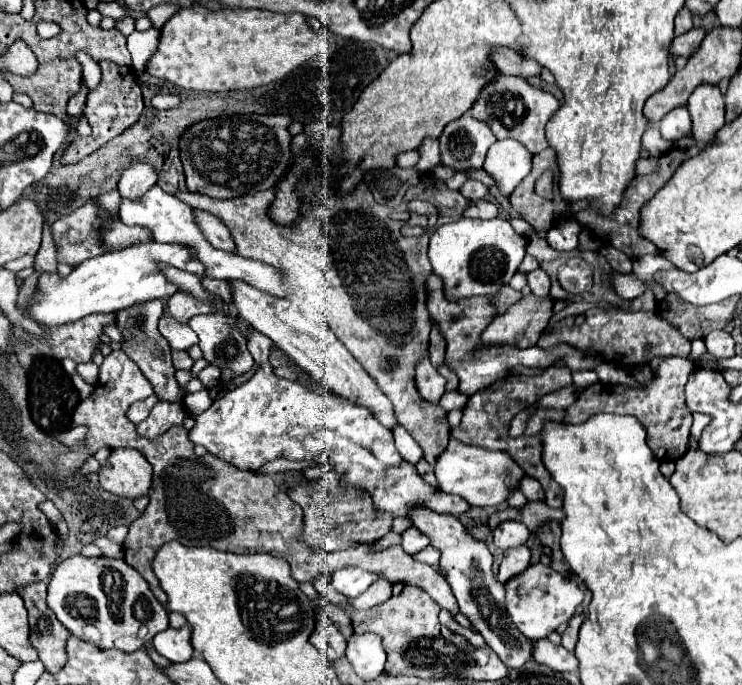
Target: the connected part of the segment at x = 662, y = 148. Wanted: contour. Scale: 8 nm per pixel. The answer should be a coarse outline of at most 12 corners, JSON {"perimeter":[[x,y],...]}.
{"perimeter":[[649,125],[642,146],[651,157],[661,157],[671,143],[657,125]]}

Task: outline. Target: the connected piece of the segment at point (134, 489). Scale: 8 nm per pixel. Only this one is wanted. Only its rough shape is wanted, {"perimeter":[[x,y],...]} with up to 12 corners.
{"perimeter":[[115,449],[99,469],[103,489],[133,501],[153,469],[139,451]]}

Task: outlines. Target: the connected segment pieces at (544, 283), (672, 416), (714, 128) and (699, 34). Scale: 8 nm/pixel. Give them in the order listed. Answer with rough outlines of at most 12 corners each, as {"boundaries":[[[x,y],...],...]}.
{"boundaries":[[[543,269],[527,273],[535,295],[549,293],[549,277]],[[663,357],[655,381],[593,383],[563,423],[633,415],[659,461],[689,449],[693,415],[683,387],[691,359]],[[699,85],[687,103],[693,139],[713,143],[725,125],[725,97]],[[691,29],[675,37],[669,47],[671,57],[687,57],[697,51],[705,29]]]}

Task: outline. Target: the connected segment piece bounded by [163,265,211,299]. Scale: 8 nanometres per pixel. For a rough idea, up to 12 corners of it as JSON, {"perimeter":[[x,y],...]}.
{"perimeter":[[163,267],[169,281],[197,299],[211,299],[201,287],[201,277]]}

